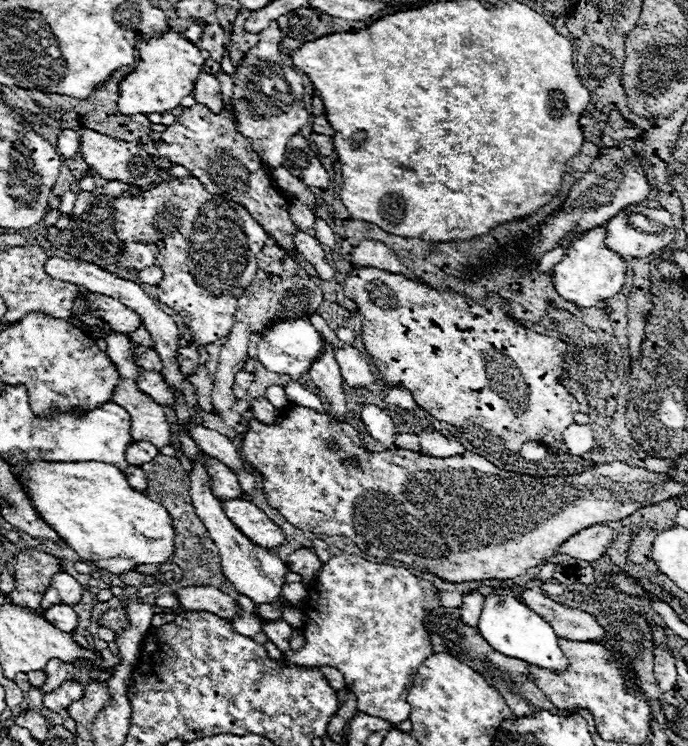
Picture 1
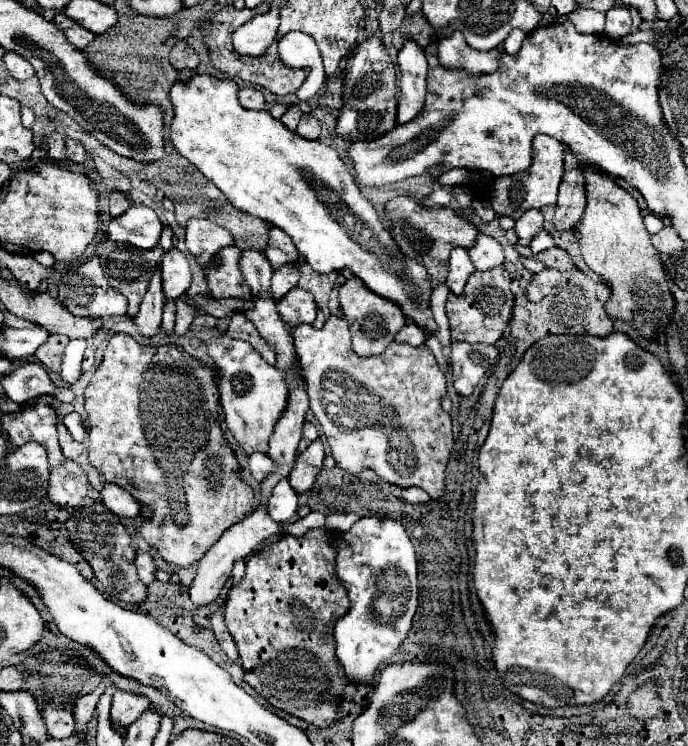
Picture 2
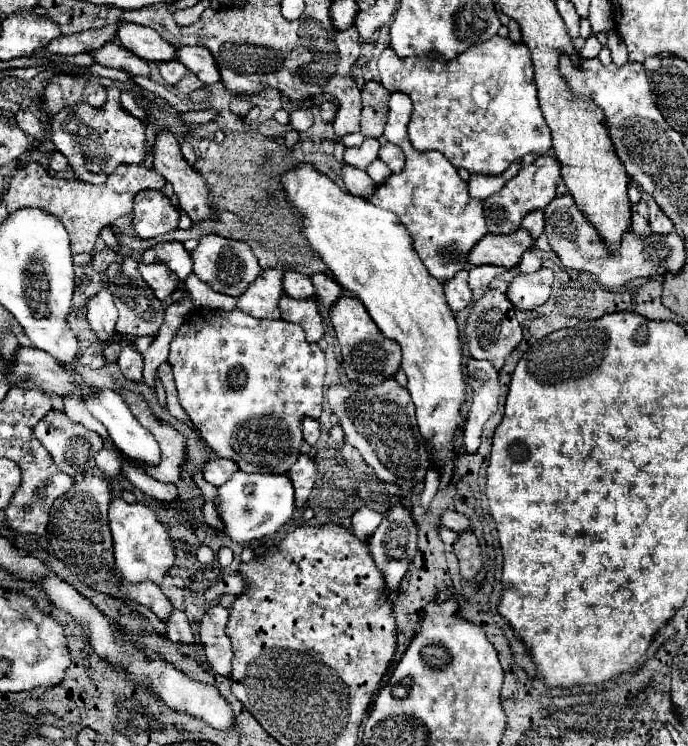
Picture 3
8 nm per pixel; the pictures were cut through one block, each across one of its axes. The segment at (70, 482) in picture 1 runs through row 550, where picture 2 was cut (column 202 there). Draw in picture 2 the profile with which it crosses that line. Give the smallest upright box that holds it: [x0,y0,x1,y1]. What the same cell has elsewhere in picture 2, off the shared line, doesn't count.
[170,74,438,334]

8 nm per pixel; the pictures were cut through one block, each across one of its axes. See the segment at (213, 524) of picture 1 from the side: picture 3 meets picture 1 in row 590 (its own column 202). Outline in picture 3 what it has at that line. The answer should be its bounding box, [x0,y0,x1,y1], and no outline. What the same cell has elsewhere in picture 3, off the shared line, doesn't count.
[192,236,262,296]

